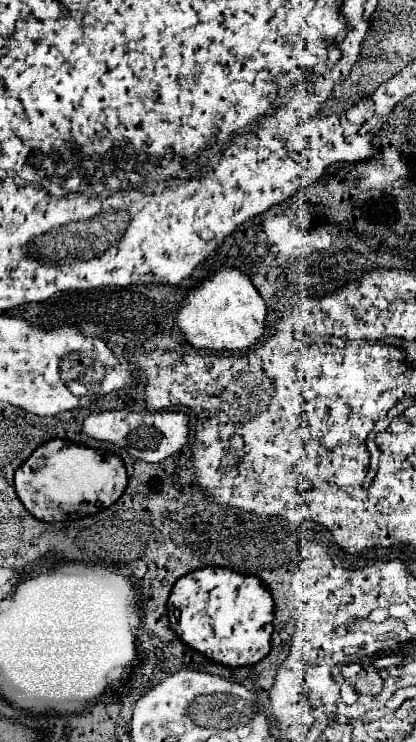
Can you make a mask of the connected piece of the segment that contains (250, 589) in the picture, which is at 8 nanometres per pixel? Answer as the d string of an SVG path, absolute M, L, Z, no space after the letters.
M203 567L201 571L191 571L183 575L171 595L169 595L169 621L175 633L195 651L207 655L209 659L229 665L253 665L261 661L271 649L271 631L273 631L273 617L275 617L275 601L265 585L255 575L241 575L229 571L225 567Z

